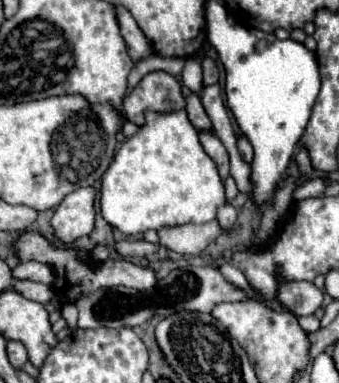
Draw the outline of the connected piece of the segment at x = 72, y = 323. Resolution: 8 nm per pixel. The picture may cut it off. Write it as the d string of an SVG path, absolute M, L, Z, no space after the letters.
M71 304L71 306L63 306L63 310L61 310L61 316L65 318L65 322L67 322L67 328L69 330L75 330L77 328L77 308L75 308L75 304Z

